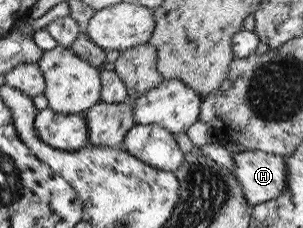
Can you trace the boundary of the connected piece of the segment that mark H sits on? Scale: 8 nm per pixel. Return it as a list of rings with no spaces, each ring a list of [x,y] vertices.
[[[260,151],[232,154],[234,167],[230,173],[238,180],[244,200],[257,205],[279,196],[286,187],[286,161],[284,156]]]

